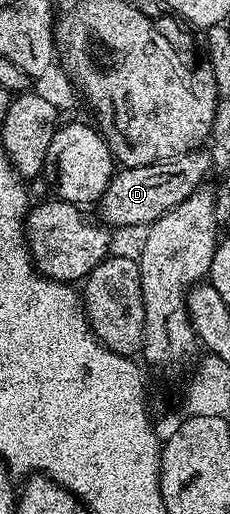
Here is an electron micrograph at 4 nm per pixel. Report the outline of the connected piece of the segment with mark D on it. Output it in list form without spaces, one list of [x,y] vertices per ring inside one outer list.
[[[207,150],[187,152],[176,159],[160,160],[158,164],[149,166],[120,167],[112,175],[109,186],[103,191],[103,197],[97,202],[97,209],[99,208],[100,212],[98,215],[102,223],[112,229],[139,227],[142,229],[151,225],[157,218],[161,218],[169,210],[173,210],[173,206],[185,202],[189,194],[200,191],[204,187],[203,179],[210,172],[211,156]]]

